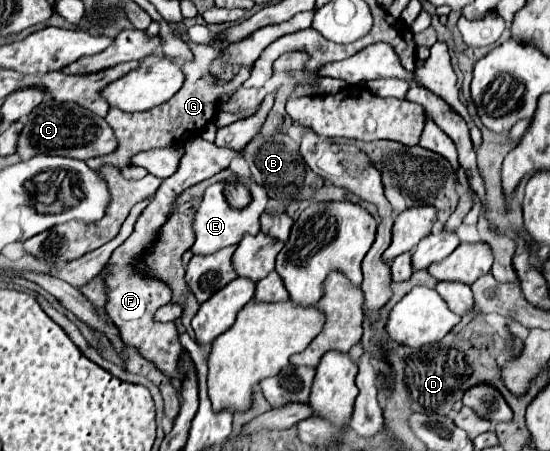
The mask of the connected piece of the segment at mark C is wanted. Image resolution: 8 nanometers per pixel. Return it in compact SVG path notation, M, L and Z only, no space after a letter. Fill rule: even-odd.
M41 103L31 111L27 117L27 123L19 137L17 155L21 159L31 159L35 155L61 155L61 157L73 157L73 159L91 159L99 155L107 155L115 151L117 139L107 125L107 121L75 103Z

